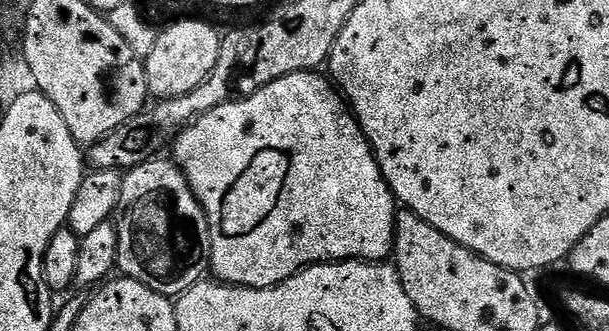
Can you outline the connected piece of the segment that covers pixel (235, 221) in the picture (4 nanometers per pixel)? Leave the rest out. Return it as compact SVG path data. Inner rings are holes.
M318 71L294 72L288 76L269 82L252 96L222 104L209 114L199 117L193 126L188 126L173 141L173 159L187 176L193 194L201 202L211 227L211 266L214 279L224 284L234 284L236 288L272 288L296 276L312 264L330 264L341 260L369 260L383 262L395 250L395 218L397 201L391 187L383 181L383 172L371 148L371 143L363 136L359 121L349 111L349 105L337 91L336 85L326 75Z

